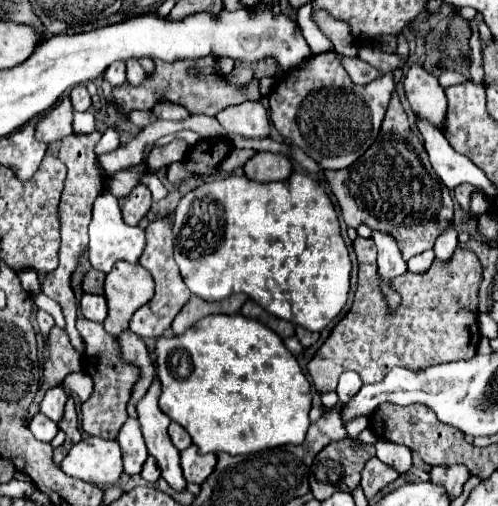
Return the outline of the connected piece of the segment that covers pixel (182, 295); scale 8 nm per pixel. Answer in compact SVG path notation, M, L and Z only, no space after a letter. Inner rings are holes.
M162 215L158 219L150 221L150 225L146 227L146 241L148 243L146 243L146 249L144 249L144 253L140 257L140 263L142 263L142 267L146 267L152 273L152 277L156 281L156 293L146 305L142 305L134 313L134 317L130 319L130 329L136 335L140 335L142 339L146 339L146 337L156 337L158 339L170 329L172 319L182 309L182 305L190 299L192 293L184 285L184 281L180 277L180 271L178 271L178 265L176 265L176 261L172 257L172 217Z

